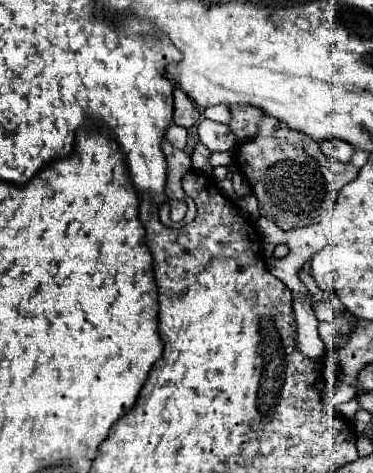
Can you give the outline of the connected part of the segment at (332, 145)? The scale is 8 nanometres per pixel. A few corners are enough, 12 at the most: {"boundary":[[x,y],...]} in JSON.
{"boundary":[[339,139],[319,143],[321,151],[337,161],[351,161],[355,149]]}

